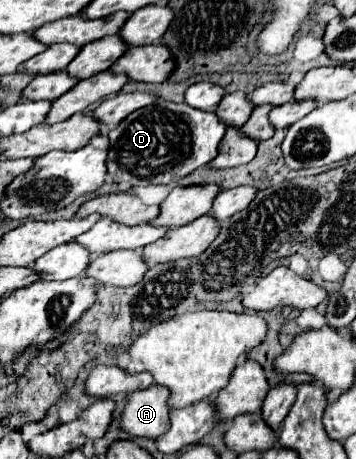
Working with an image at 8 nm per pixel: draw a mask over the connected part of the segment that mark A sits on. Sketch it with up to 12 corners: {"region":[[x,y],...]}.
{"region":[[169,391],[131,393],[119,429],[157,439],[169,429]]}

